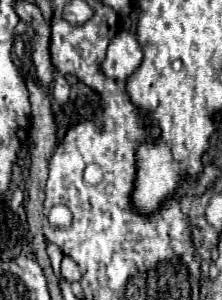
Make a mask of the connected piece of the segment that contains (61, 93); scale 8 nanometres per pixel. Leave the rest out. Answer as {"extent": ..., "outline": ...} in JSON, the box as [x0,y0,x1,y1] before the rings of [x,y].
{"extent":[52,69,70,105],"outline":[[[54,69],[54,89],[52,89],[52,95],[54,95],[54,99],[60,105],[64,105],[68,101],[68,95],[70,95],[70,85],[66,83],[64,75],[58,73],[58,69]]]}

